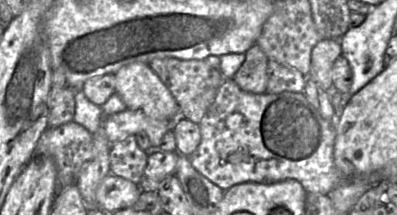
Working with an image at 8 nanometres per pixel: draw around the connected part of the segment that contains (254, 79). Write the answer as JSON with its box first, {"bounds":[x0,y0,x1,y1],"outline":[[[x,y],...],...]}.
{"bounds":[233,44,269,94],"outline":[[[257,44],[244,54],[245,60],[234,75],[233,80],[243,91],[254,94],[266,93],[269,58]]]}

